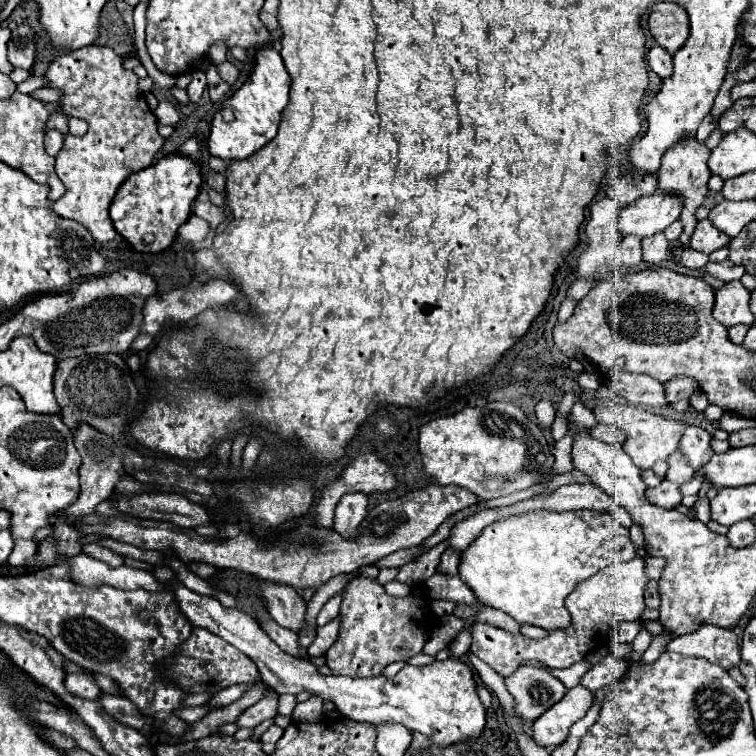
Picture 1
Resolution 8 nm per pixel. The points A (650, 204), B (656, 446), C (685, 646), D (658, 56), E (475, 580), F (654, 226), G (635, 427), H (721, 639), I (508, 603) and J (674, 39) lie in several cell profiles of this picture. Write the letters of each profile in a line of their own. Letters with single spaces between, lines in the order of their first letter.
A F
B G
C H
D
E I
J

